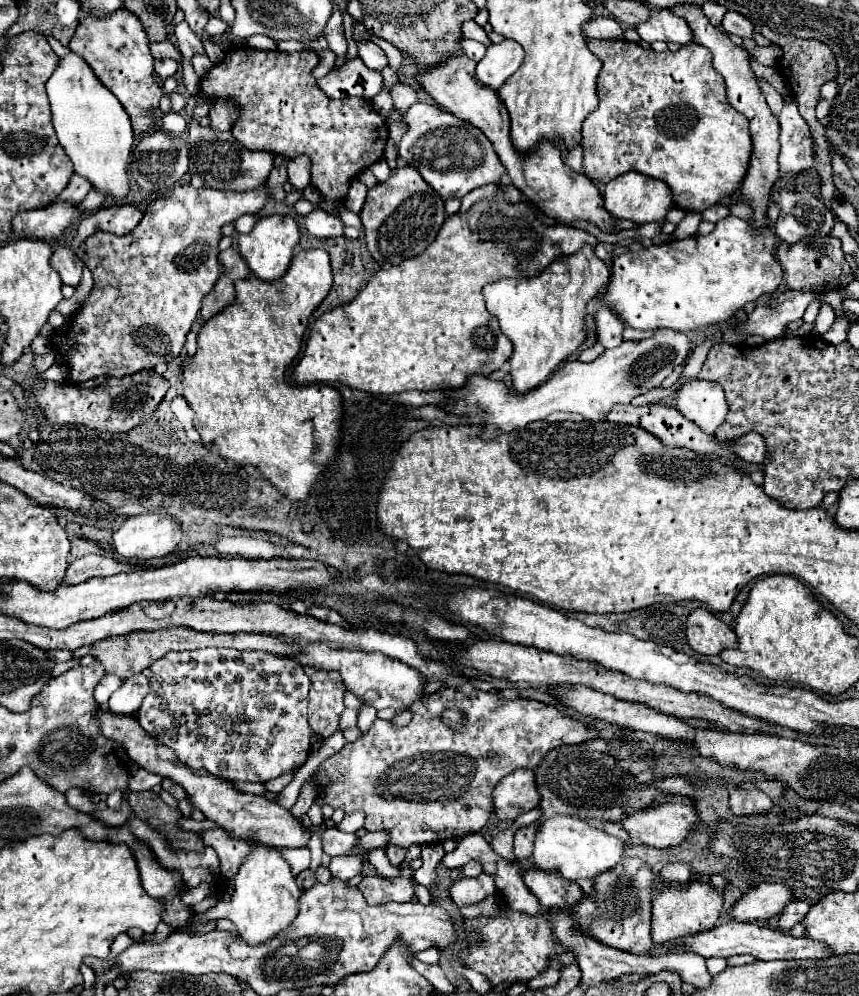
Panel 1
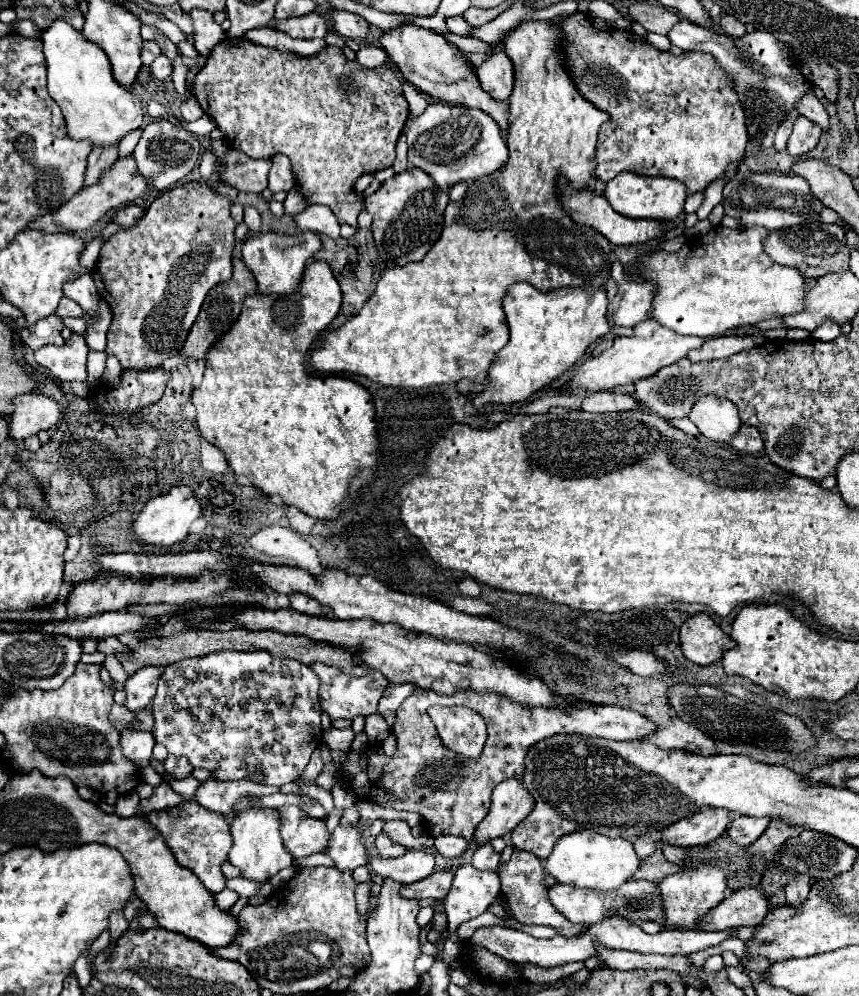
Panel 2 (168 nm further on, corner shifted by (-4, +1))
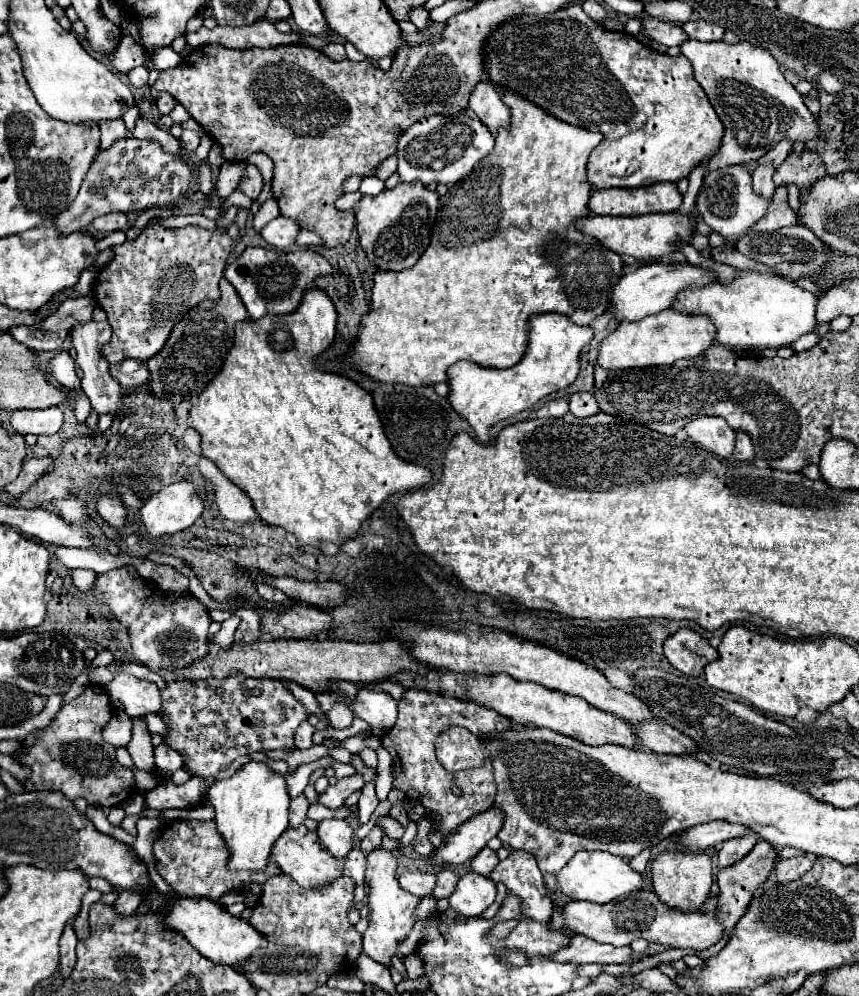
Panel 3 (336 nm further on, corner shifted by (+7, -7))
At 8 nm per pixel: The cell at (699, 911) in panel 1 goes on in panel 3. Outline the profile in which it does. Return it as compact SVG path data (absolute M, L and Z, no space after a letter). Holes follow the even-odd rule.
M669 851L661 853L651 863L651 881L653 881L653 891L657 893L659 899L663 899L663 905L685 913L697 913L707 901L713 883L711 859L709 855L703 853L669 853Z

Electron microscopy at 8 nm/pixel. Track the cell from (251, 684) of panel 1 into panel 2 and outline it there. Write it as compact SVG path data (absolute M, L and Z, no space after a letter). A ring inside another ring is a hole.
M210 653L210 657L182 661L182 665L168 665L164 669L158 693L152 699L156 721L152 733L168 753L188 757L192 767L202 767L216 779L246 779L256 767L262 767L268 785L280 787L302 775L312 751L322 743L318 687L318 675L288 657L270 657L270 653Z

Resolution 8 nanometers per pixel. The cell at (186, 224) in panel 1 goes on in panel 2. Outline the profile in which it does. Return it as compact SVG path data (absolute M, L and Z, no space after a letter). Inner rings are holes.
M184 183L180 187L174 187L166 193L162 193L158 199L154 199L154 203L148 207L146 215L140 219L140 223L136 227L132 227L128 231L118 231L104 243L104 247L100 251L100 257L98 257L94 271L91 274L100 298L106 301L112 309L112 323L110 323L110 331L108 331L106 353L118 357L118 361L124 369L152 369L152 367L162 365L164 359L178 355L178 349L182 349L182 341L186 339L186 333L190 331L190 325L194 323L208 291L214 285L218 285L222 281L228 281L232 277L232 251L234 251L234 245L236 245L234 243L234 227L236 227L236 223L230 215L230 201L226 197L216 195L216 191L206 183Z

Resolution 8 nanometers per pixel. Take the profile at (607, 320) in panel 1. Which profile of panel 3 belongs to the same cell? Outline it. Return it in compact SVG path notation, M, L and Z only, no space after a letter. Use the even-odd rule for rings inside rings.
M669 259L651 261L651 263L645 263L643 267L631 271L631 273L621 275L621 279L613 287L611 305L609 305L607 313L611 313L613 319L617 319L619 323L621 321L639 321L639 319L643 319L647 315L653 315L653 313L659 313L659 311L667 309L673 303L675 295L685 285L691 285L691 283L705 285L705 283L709 283L713 279L715 279L713 271L693 267L687 261L685 263L683 261L669 261Z

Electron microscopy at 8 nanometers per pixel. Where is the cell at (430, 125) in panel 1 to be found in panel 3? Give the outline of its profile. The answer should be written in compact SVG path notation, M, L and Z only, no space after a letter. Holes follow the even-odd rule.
M459 111L457 115L433 115L425 117L423 121L417 121L411 125L403 137L399 139L397 157L399 167L397 173L401 175L401 181L421 181L423 185L429 183L445 183L455 185L463 177L467 177L473 167L487 157L493 151L495 137L483 125L477 117L469 117L465 111Z

